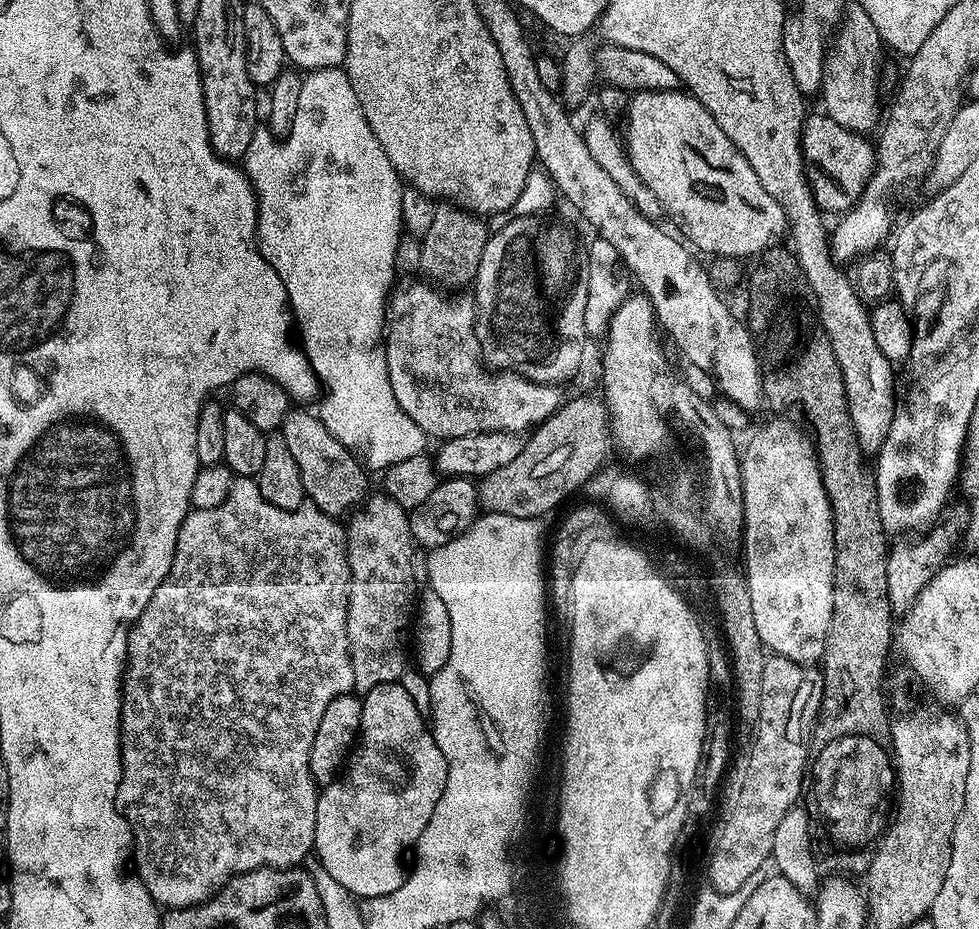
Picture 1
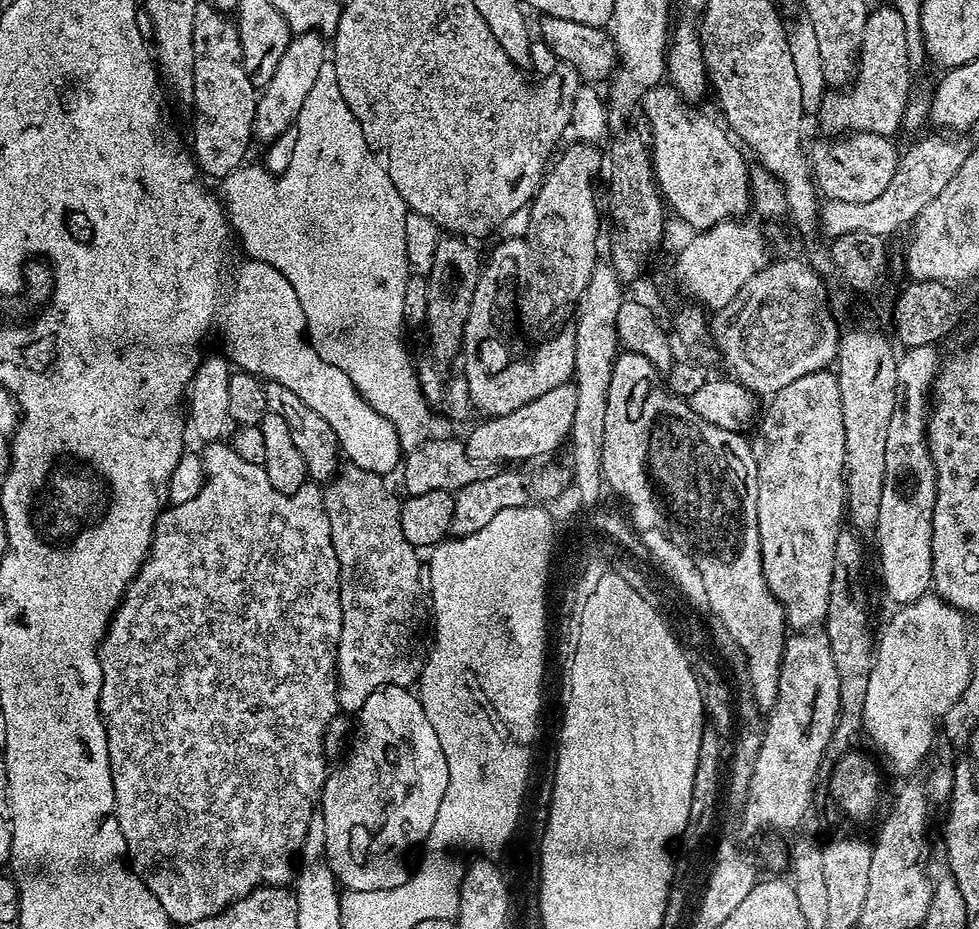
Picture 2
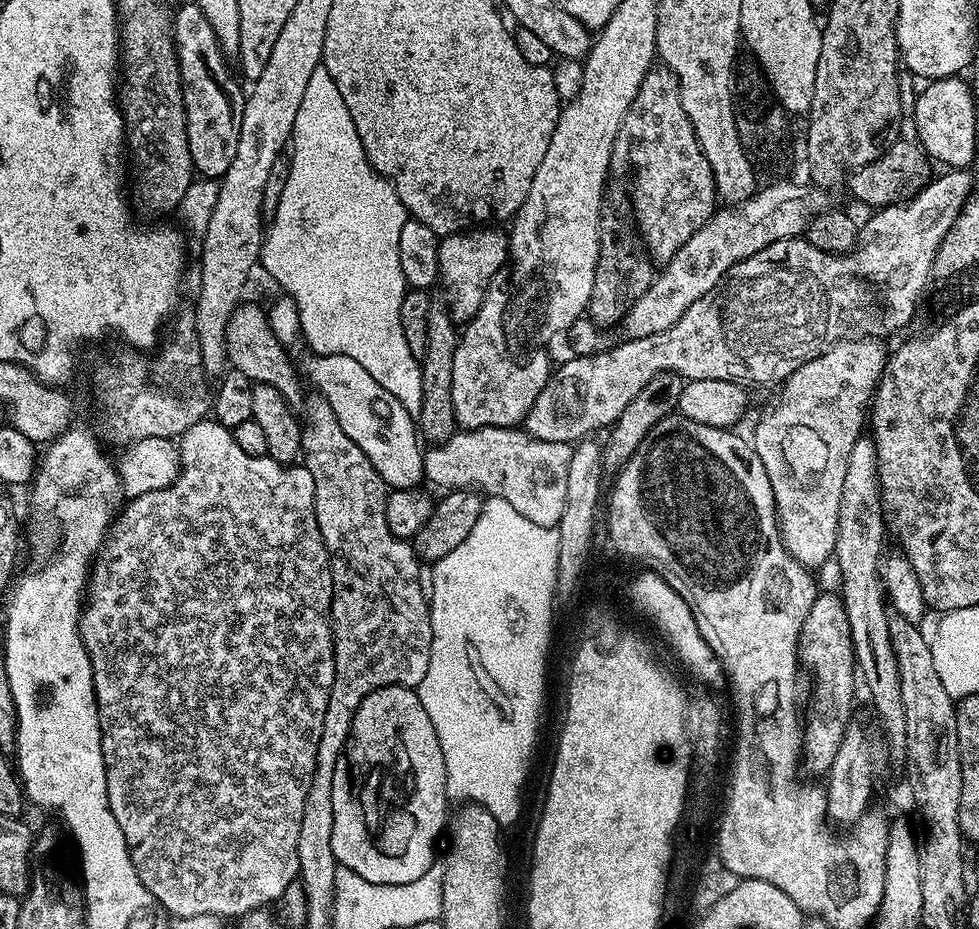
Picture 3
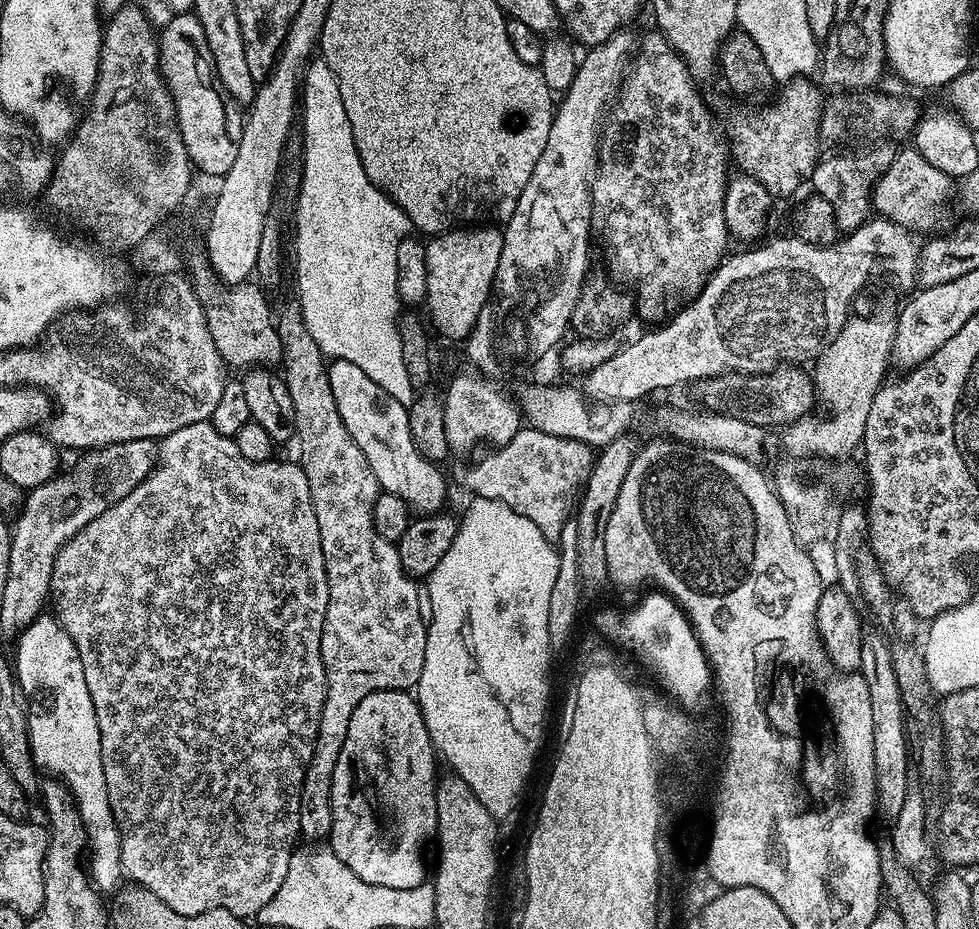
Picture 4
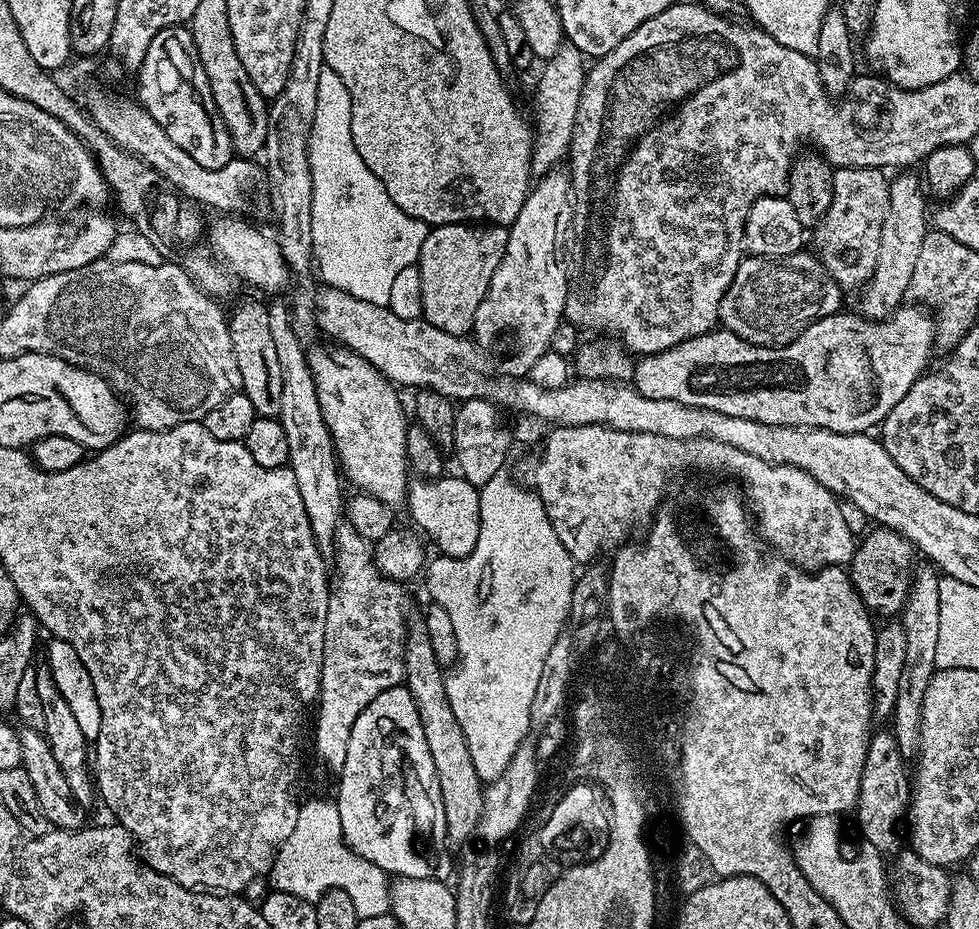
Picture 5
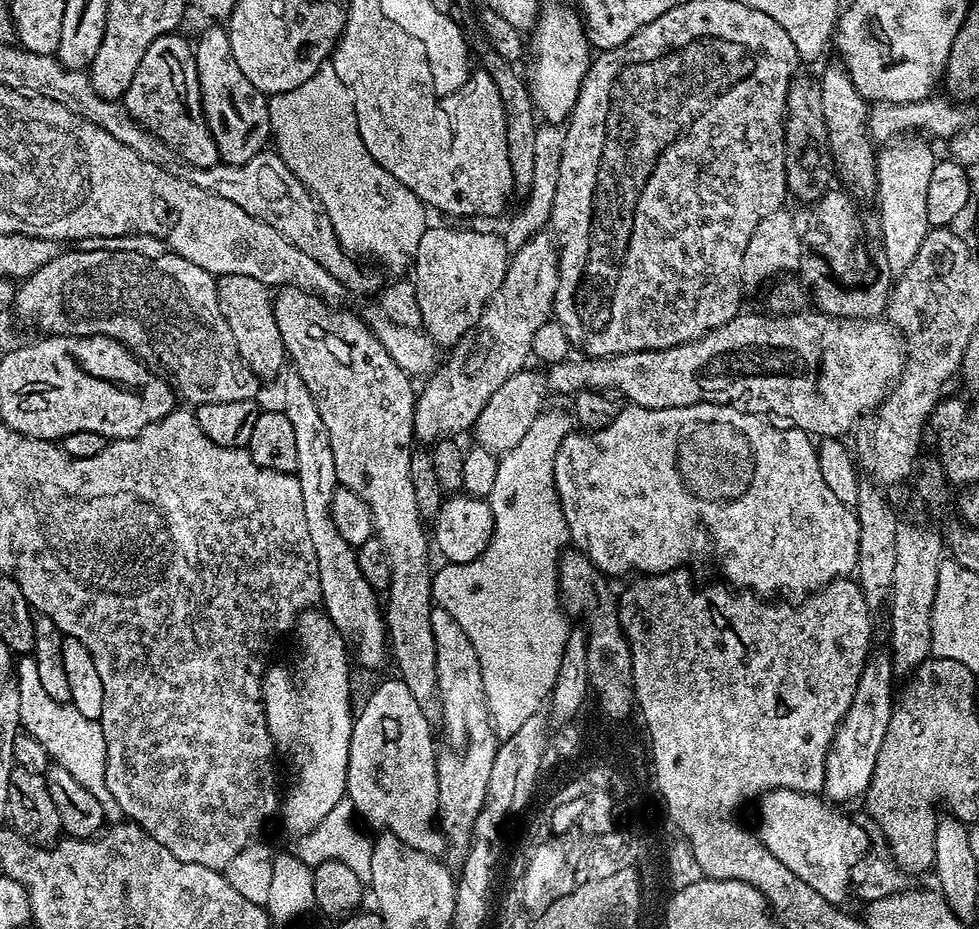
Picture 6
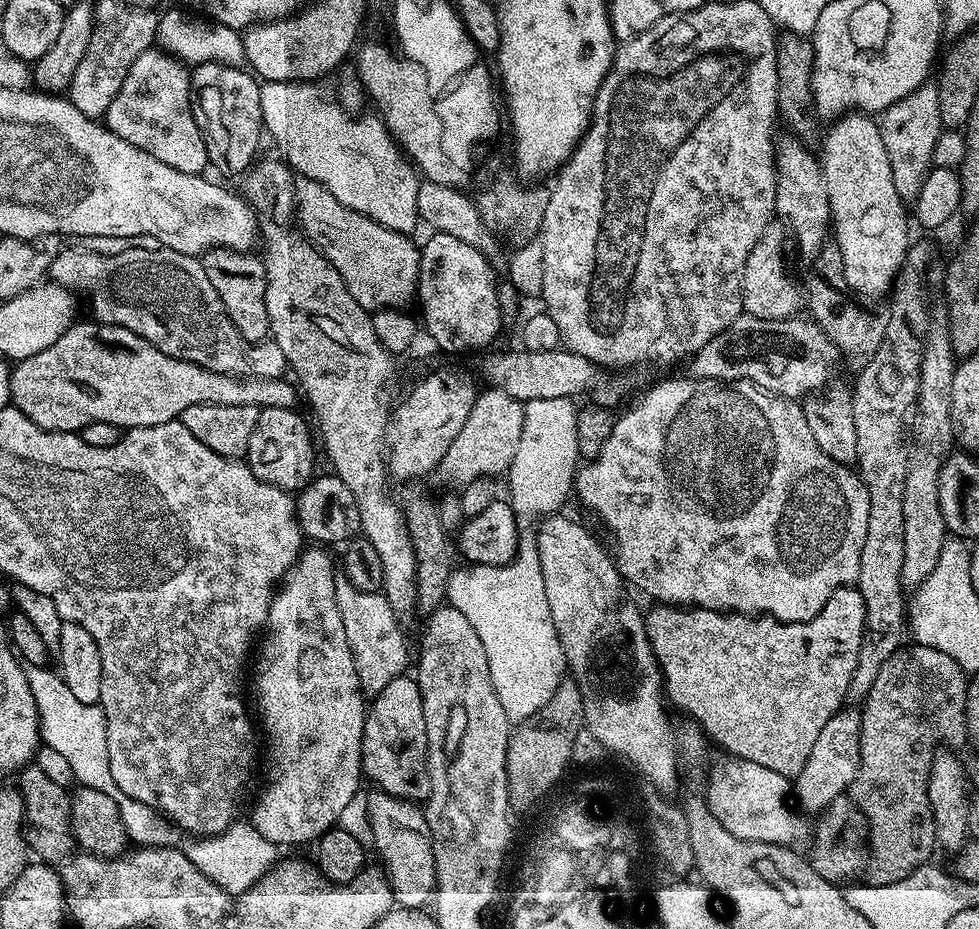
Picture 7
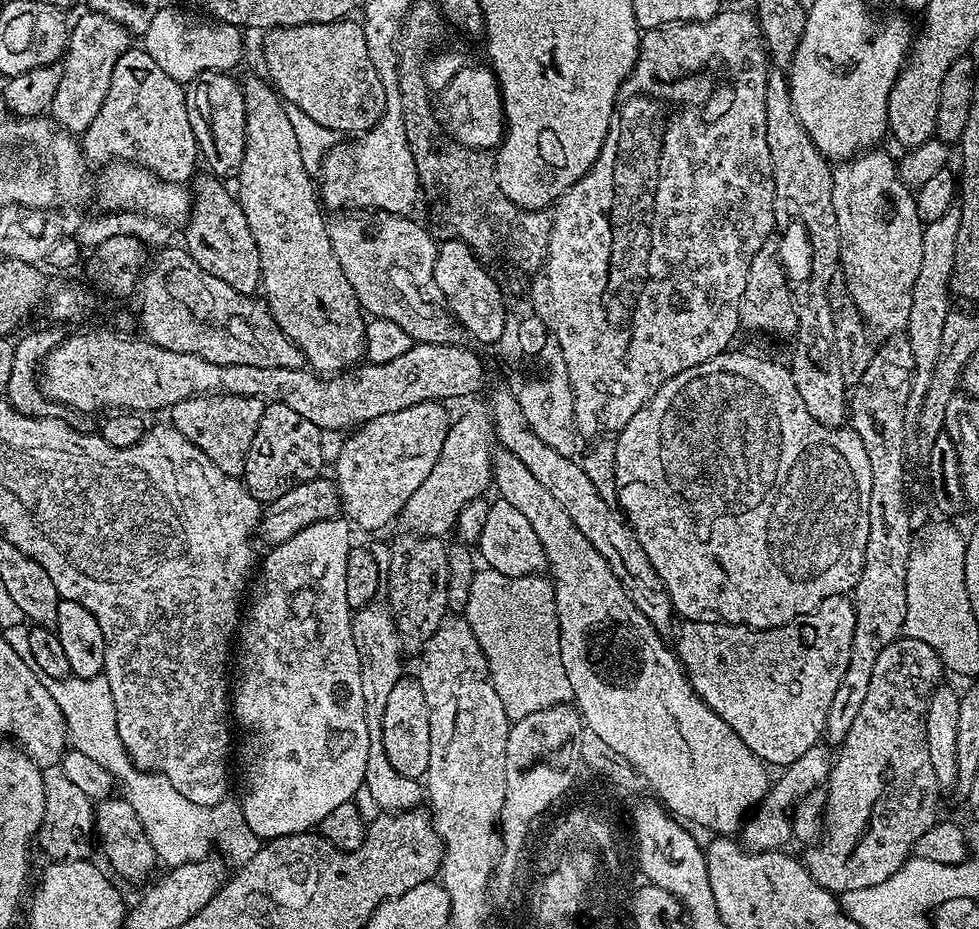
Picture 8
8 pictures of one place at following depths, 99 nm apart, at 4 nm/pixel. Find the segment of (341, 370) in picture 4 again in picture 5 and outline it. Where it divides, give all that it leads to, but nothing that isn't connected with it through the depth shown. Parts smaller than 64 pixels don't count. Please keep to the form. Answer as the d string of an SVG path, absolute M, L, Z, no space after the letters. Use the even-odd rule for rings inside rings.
M445 474L434 480L416 478L409 483L406 509L419 531L436 543L441 556L462 558L474 550L480 529L480 489L466 482L459 474Z

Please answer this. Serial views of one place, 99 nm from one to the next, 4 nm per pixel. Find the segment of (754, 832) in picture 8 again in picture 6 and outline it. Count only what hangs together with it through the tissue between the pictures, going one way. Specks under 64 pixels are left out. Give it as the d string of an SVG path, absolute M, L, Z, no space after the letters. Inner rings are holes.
M873 651L868 661L862 666L862 674L858 678L858 690L854 690L854 702L850 702L850 710L841 718L826 758L826 774L822 792L829 801L837 805L845 806L844 804L850 803L851 800L859 801L870 786L870 778L874 774L874 762L878 762L878 750L882 750L882 738L886 738L886 726L890 726L892 717L894 703L892 680L894 681L894 673L891 655L887 651Z

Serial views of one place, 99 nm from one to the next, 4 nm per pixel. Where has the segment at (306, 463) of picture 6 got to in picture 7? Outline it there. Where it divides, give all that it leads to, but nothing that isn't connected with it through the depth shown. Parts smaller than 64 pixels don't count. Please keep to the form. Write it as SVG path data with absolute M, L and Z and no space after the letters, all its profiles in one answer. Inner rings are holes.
M343 574L336 578L336 601L338 614L342 614L342 626L346 630L346 642L354 658L354 670L358 670L360 691L365 697L374 697L386 690L386 685L394 682L394 678L409 671L408 640L400 629L403 628L402 622L394 610L390 610L390 602L386 602L383 591L363 593L355 589Z

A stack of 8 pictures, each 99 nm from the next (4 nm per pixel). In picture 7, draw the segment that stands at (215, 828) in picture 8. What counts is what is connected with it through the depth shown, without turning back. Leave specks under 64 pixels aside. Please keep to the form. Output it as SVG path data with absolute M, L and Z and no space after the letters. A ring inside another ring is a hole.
M26 666L27 681L31 694L38 706L41 741L58 754L64 755L73 777L85 788L101 790L113 797L119 804L119 818L131 843L139 847L167 847L175 840L173 825L155 808L146 806L136 799L123 795L118 790L114 776L110 772L110 756L106 741L104 711L99 705L78 701L66 686L57 671L48 666ZM235 821L227 832L216 836L194 838L183 845L182 851L196 866L229 896L237 896L250 889L272 868L277 861L277 845L270 843L251 821Z

